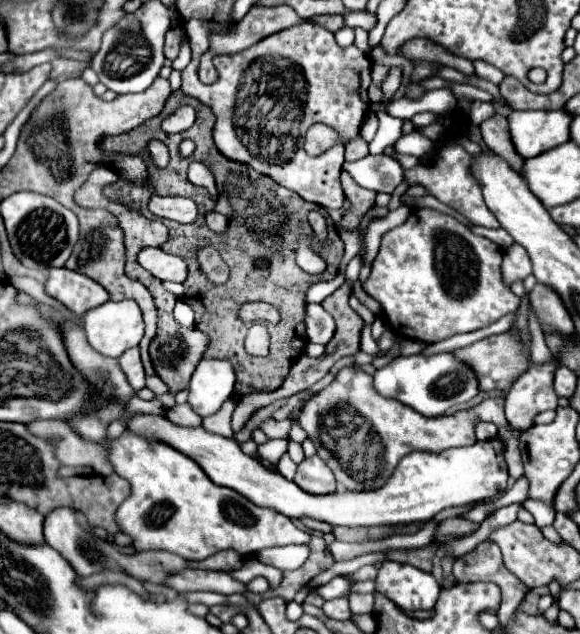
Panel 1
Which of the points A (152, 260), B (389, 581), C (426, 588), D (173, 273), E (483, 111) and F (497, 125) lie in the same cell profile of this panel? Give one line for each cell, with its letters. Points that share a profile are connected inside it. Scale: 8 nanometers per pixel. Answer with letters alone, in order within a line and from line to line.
A D
B C
E
F

